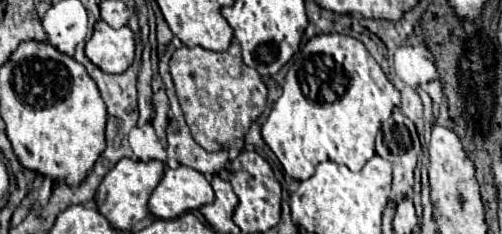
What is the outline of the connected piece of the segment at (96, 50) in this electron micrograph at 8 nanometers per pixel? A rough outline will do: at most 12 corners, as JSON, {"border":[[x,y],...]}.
{"border":[[97,21],[85,55],[123,73],[135,55],[133,31]]}

